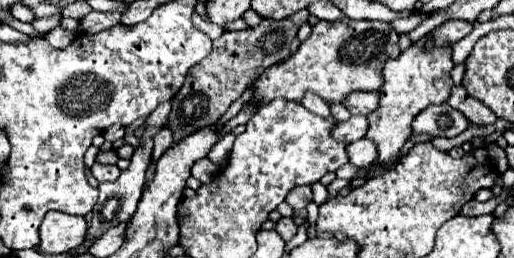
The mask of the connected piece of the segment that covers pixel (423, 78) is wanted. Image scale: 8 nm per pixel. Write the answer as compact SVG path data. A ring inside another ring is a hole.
M425 35L419 41L411 43L397 59L389 59L383 69L385 83L379 89L379 107L367 117L369 119L369 131L367 137L375 141L379 149L379 163L391 159L397 155L397 151L403 147L403 143L411 137L411 123L413 119L433 103L445 103L451 95L453 79L453 59L451 59L451 47L453 45L431 45L431 37Z

